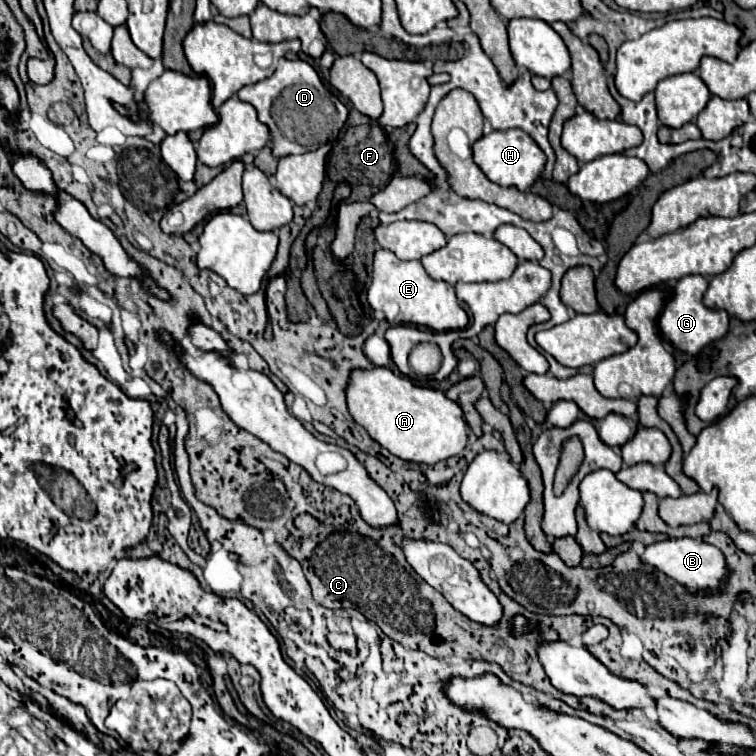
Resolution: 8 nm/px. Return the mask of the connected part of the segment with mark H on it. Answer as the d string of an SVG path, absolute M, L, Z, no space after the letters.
M513 128L513 130L503 130L503 132L493 130L491 134L483 134L473 144L473 160L491 182L505 186L505 188L513 186L517 190L529 190L529 186L541 174L547 158L529 134L525 134L519 128Z

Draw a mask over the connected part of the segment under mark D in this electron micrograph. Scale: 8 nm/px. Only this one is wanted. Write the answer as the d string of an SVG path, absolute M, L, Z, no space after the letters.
M281 58L271 78L265 78L251 86L243 86L237 96L243 102L253 104L259 114L259 120L269 126L273 154L277 158L289 154L303 154L311 148L319 148L319 144L329 142L335 132L339 132L341 120L345 122L347 118L347 108L343 106L343 102L323 86L313 66L299 58Z

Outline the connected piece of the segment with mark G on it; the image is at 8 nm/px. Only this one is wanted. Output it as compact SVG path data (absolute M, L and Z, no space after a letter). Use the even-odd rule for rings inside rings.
M685 276L681 278L669 300L665 302L665 308L659 316L659 328L663 332L663 336L677 348L677 350L685 350L687 354L695 356L701 352L701 348L705 348L707 344L723 338L727 334L729 328L729 316L723 310L709 310L703 306L703 294L707 290L707 280L703 276Z

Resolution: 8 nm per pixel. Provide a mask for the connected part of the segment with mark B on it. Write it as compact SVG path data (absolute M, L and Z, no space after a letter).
M669 538L669 540L663 540L663 542L655 542L655 544L647 546L641 560L659 568L659 570L663 570L667 576L679 580L681 584L689 586L691 592L701 592L701 590L707 590L707 588L719 590L721 582L727 576L723 552L719 552L719 548L715 548L715 546L711 546L703 540L693 540L693 538Z

